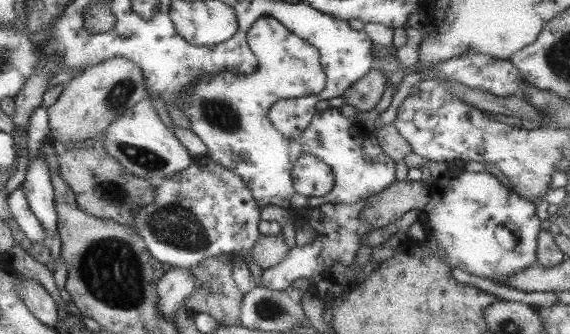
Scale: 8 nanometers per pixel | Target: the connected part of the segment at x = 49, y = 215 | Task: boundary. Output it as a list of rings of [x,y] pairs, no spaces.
[[[38,151],[36,159],[26,166],[21,186],[28,207],[40,223],[48,243],[57,233],[57,213],[53,202],[53,187],[41,151]]]

